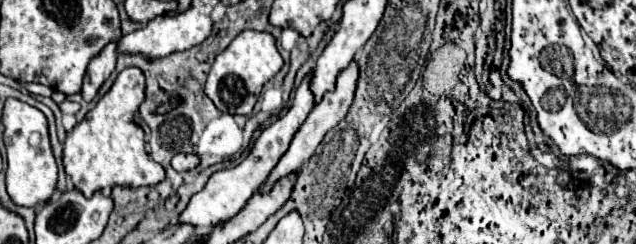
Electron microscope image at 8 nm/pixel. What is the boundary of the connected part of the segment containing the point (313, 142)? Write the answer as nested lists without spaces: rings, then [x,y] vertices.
[[[352,61],[344,71],[340,71],[340,75],[338,75],[338,79],[336,79],[334,91],[328,91],[328,93],[322,97],[322,101],[312,109],[312,113],[308,115],[308,119],[304,121],[304,125],[298,129],[298,133],[294,135],[294,139],[292,139],[288,151],[282,155],[282,159],[280,159],[278,165],[276,165],[276,169],[270,173],[270,177],[268,177],[266,183],[262,185],[262,191],[268,191],[270,185],[272,185],[278,177],[288,175],[288,173],[292,173],[292,171],[300,171],[300,167],[310,159],[310,155],[312,155],[312,153],[316,151],[316,147],[322,143],[324,135],[326,135],[330,129],[334,129],[334,127],[346,117],[346,111],[350,109],[350,105],[352,105],[352,101],[354,101],[356,81],[358,81],[358,61]]]

